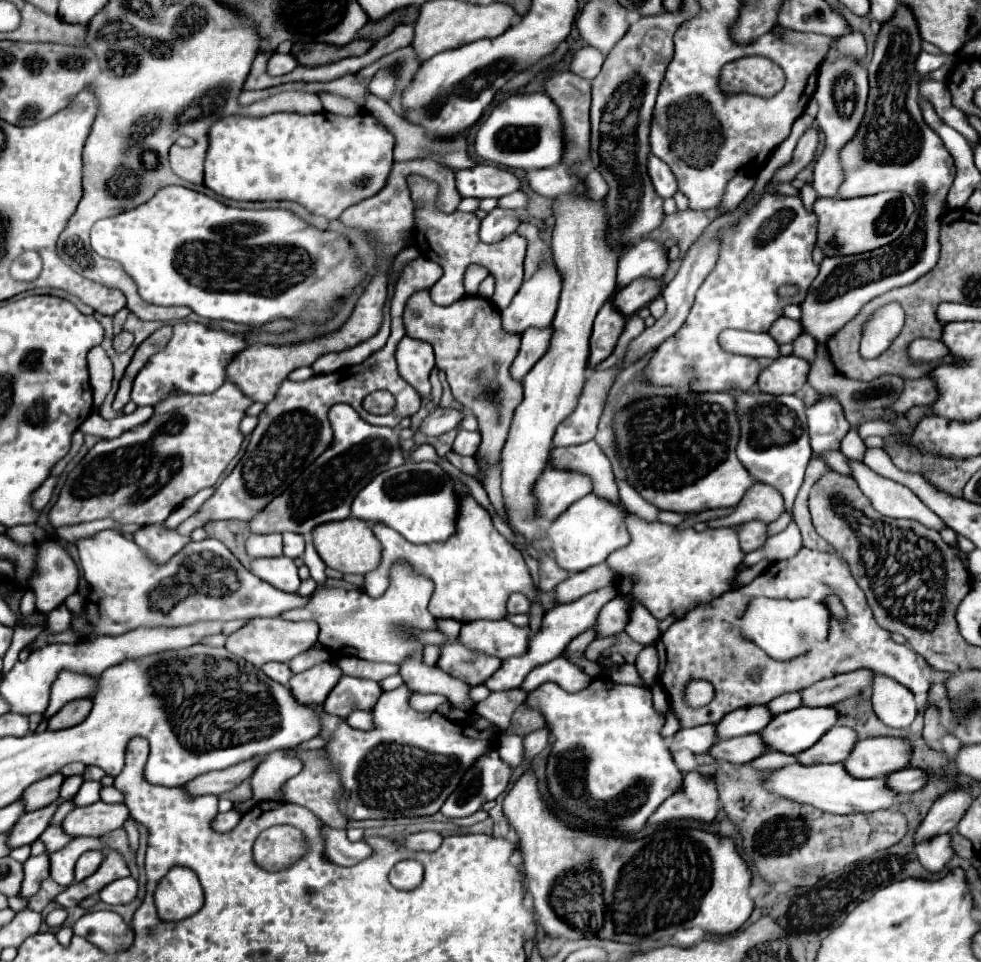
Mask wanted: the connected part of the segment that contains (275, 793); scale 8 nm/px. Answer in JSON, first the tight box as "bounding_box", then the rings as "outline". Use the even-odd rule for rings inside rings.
{"bounding_box":[250,752,302,802],"outline":[[[282,752],[270,754],[252,774],[250,786],[252,786],[252,800],[254,802],[266,802],[266,800],[284,800],[282,786],[286,780],[302,772],[302,760],[300,758],[284,758]]]}

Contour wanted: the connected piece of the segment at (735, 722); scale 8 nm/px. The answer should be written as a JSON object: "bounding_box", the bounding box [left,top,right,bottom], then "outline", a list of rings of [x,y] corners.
{"bounding_box":[714,706,772,740],"outline":[[[750,706],[742,710],[732,710],[714,726],[714,734],[718,740],[756,734],[770,722],[770,718],[772,714],[768,712],[766,706]]]}

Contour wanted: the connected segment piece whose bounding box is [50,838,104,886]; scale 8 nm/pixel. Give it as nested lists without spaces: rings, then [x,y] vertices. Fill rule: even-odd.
[[[76,838],[66,848],[50,854],[50,876],[62,884],[70,886],[74,880],[74,864],[78,856],[86,850],[104,849],[104,845],[97,838]]]

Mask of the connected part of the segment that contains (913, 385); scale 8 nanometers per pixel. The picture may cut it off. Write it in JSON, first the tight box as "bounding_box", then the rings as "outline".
{"bounding_box":[894,376,938,412],"outline":[[[922,376],[918,380],[906,380],[904,382],[904,392],[902,396],[894,402],[896,412],[906,412],[910,406],[922,406],[922,404],[932,404],[934,398],[938,396],[932,380],[928,376]]]}

